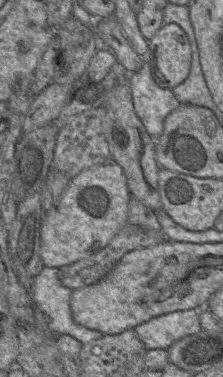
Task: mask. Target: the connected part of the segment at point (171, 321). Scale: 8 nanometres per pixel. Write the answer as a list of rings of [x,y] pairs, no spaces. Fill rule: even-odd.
[[[200,310],[175,311],[155,317],[134,328],[147,350],[167,350],[176,341],[201,332]]]

